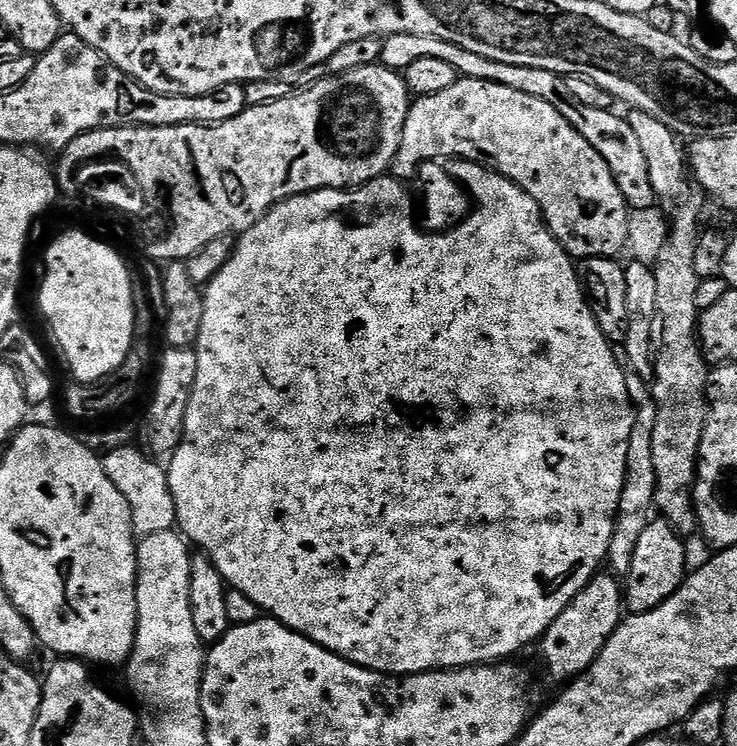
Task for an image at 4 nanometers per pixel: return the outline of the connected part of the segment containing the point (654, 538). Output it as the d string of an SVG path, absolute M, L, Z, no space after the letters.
M649 519L646 530L642 530L642 534L638 537L638 546L634 546L634 562L630 562L630 570L623 585L624 602L629 613L654 610L679 590L690 568L684 544L685 537L679 536L668 525L667 520Z

